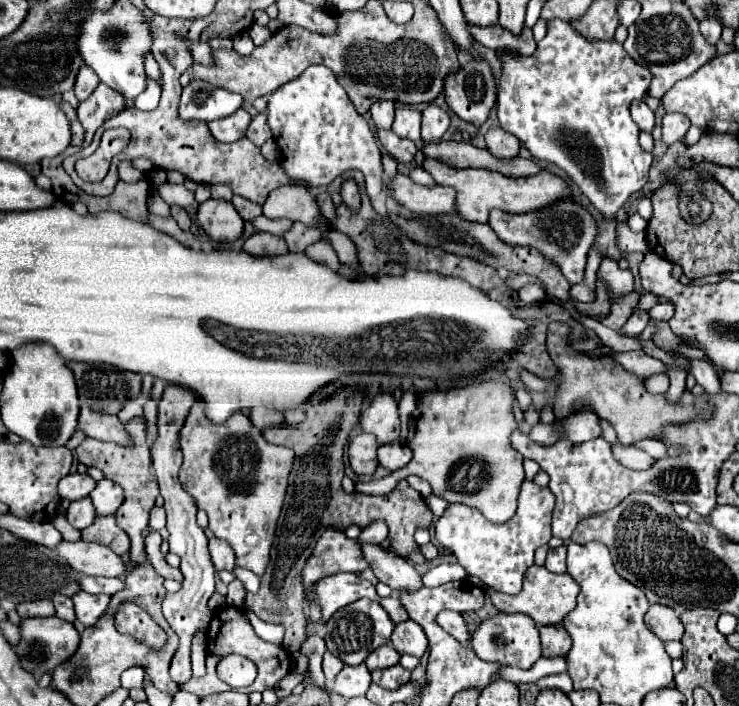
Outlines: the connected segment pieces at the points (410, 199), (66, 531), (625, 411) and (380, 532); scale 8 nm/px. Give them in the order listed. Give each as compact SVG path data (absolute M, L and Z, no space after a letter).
M397 172L393 180L393 196L417 216L445 216L447 212L459 214L455 208L455 188L419 186L401 172Z
M57 516L57 518L53 520L53 524L55 524L55 528L61 532L63 540L67 540L67 542L77 542L77 540L81 538L81 532L79 532L77 528L73 528L73 526L65 520L65 516Z
M552 322L547 331L547 352L551 354L553 364L559 370L559 386L555 392L553 412L555 418L563 418L575 412L581 406L589 406L597 416L609 420L615 428L621 444L629 446L633 442L655 438L667 422L687 422L697 414L705 416L707 396L693 396L691 392L683 392L677 404L671 404L665 394L651 394L645 388L645 380L627 372L613 356L613 352L601 358L589 358L583 352L571 350L567 344L556 344L556 341L568 341L570 328L565 323Z
M375 522L371 526L367 526L362 530L359 536L359 542L373 542L374 544L380 544L388 536L387 524L383 522Z

